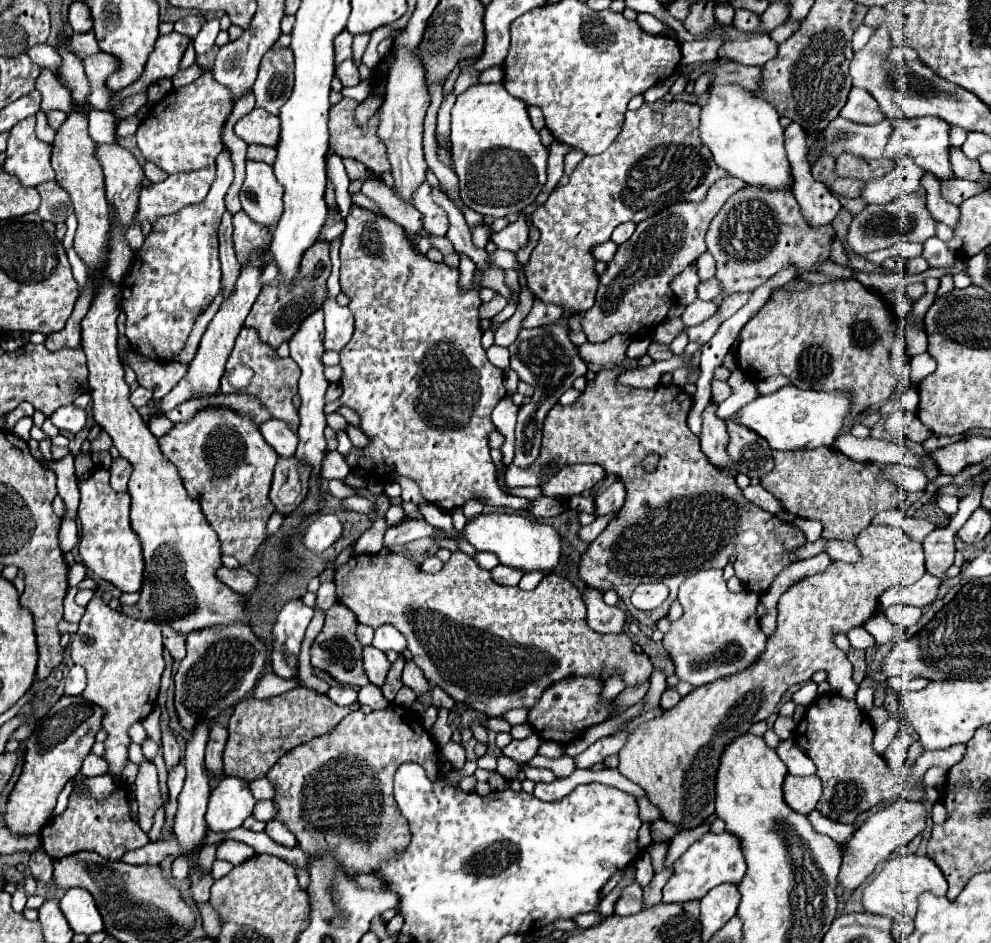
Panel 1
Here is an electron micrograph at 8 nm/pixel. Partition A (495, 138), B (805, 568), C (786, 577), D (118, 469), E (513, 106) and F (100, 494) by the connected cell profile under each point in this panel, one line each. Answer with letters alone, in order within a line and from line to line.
A E
B C
D
F

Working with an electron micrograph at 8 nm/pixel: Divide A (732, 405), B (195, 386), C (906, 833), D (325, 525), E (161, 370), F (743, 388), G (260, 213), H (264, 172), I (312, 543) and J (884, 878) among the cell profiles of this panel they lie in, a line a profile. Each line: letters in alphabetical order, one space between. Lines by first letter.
A F
B
C
D I
E
G H
J

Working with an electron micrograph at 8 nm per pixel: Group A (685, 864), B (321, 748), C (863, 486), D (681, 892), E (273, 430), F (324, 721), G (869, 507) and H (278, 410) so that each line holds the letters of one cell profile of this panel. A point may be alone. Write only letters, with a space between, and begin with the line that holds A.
A D
B
C G
E
F
H

